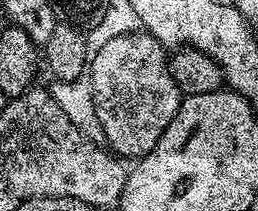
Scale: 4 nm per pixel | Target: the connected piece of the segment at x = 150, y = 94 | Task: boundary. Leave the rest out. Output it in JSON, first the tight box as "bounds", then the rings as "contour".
{"bounds":[89,29,181,157],"contour":[[[142,29],[131,35],[113,37],[89,59],[93,104],[104,131],[106,146],[120,157],[148,155],[161,133],[173,121],[181,102],[181,92],[171,75],[168,48]]]}

